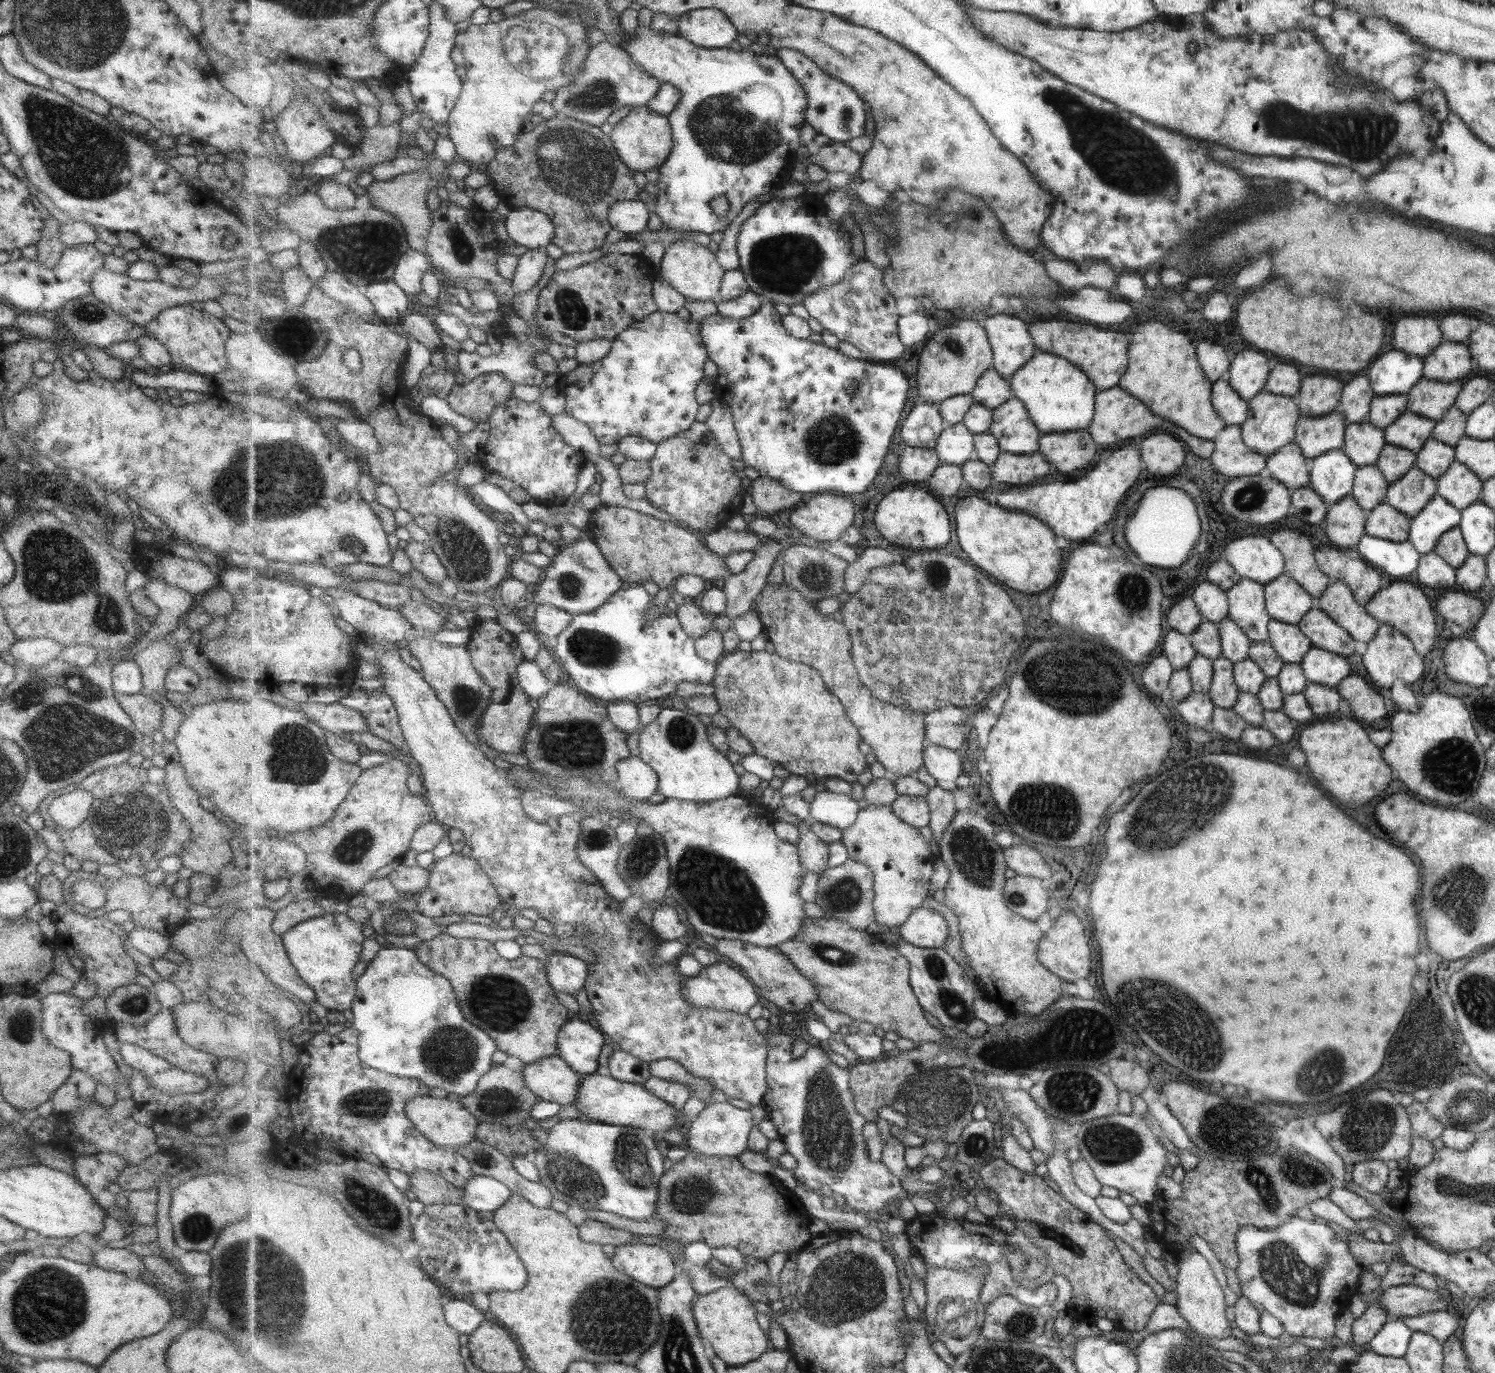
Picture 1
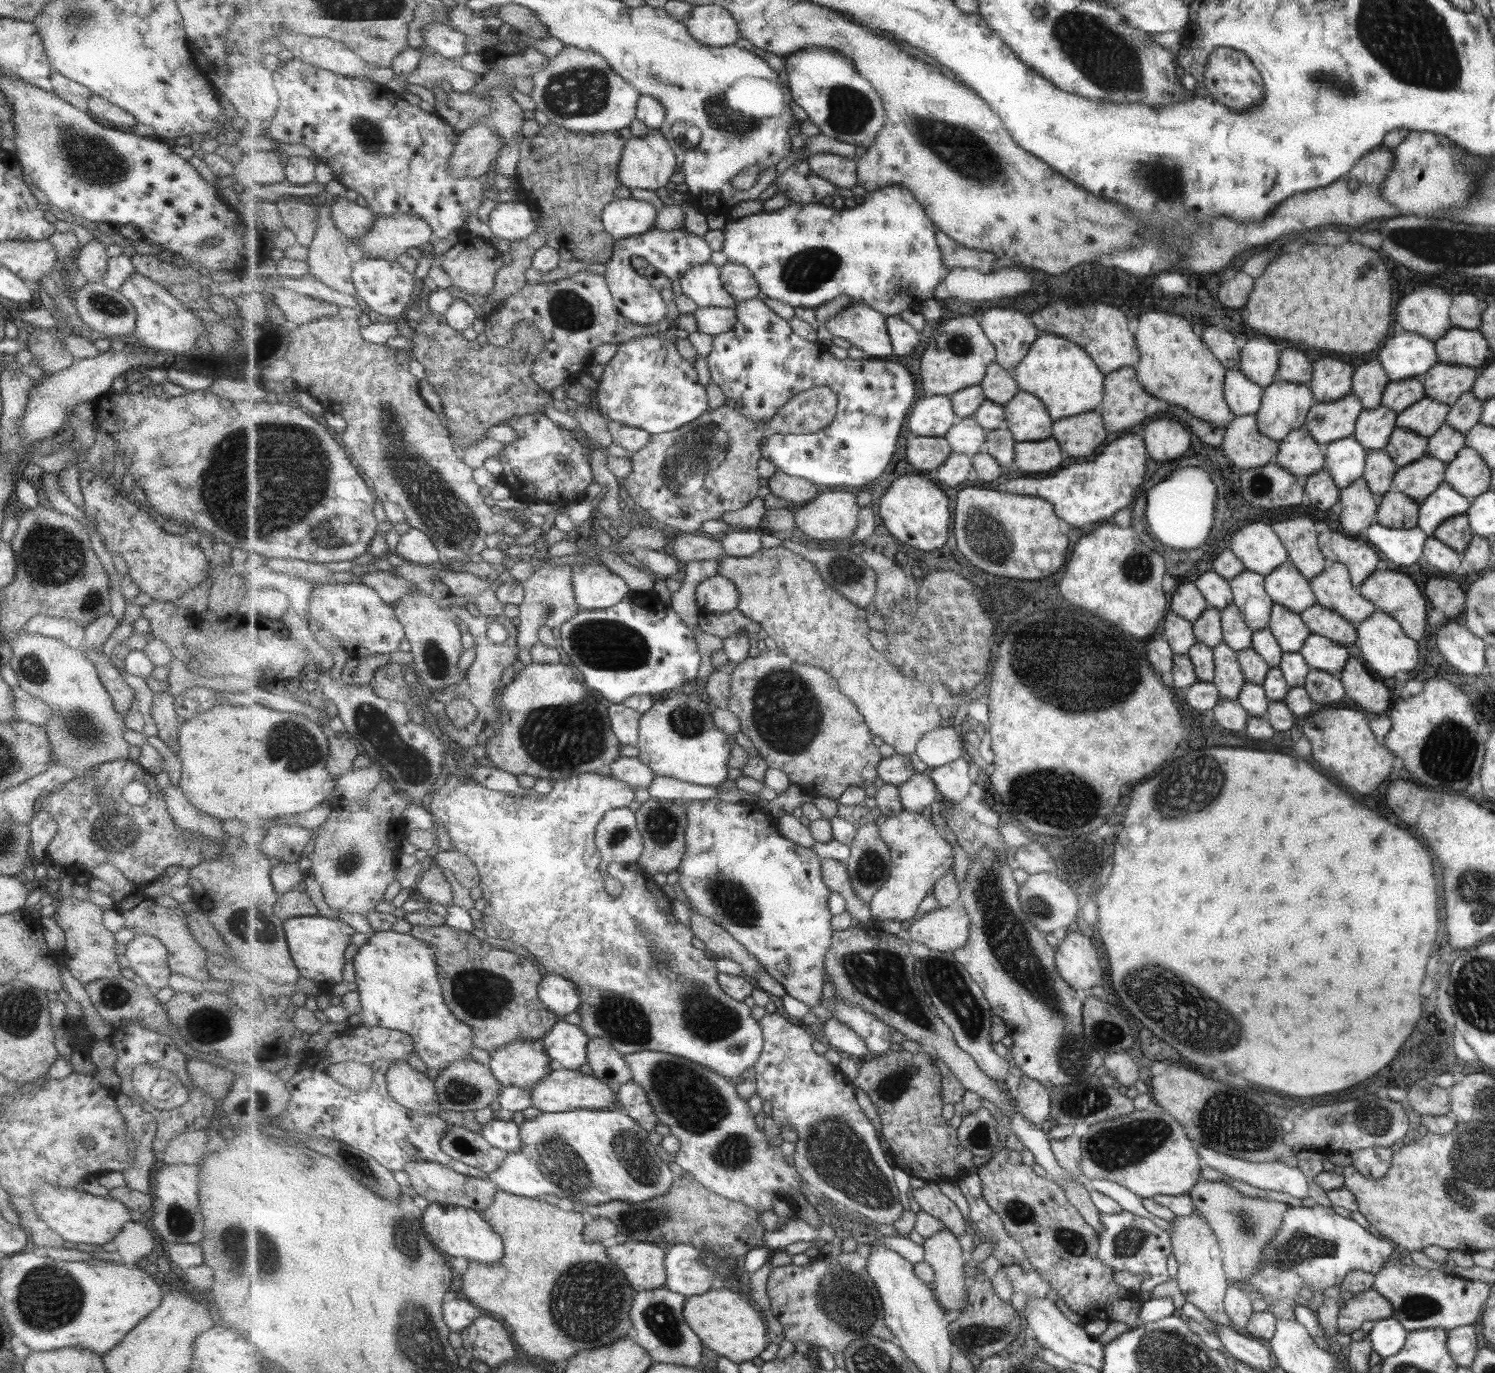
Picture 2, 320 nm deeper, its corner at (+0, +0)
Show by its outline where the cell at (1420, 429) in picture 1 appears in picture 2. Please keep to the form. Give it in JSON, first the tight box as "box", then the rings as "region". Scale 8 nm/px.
{"box":[1396,396,1450,437],"region":[[[1424,396],[1396,417],[1396,426],[1423,437],[1430,437],[1446,422],[1450,406]]]}

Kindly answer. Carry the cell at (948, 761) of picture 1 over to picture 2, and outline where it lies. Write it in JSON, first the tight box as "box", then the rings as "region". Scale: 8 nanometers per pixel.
{"box":[928,756,974,804],"region":[[[964,756],[951,764],[934,768],[928,773],[944,801],[957,804],[963,802],[969,796],[971,787],[974,786],[969,770],[971,770],[969,768],[969,758]]]}

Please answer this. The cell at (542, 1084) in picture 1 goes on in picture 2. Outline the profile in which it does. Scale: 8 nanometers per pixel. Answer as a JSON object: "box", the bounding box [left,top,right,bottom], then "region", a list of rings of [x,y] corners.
{"box":[489,1039,555,1087],"region":[[[542,1039],[510,1042],[500,1049],[490,1053],[489,1065],[494,1071],[494,1077],[506,1086],[534,1087],[544,1076],[555,1067],[552,1058],[547,1054],[546,1046]]]}

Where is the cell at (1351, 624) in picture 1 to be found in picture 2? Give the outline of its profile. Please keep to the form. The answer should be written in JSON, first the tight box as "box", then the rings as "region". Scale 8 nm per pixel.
{"box":[1309,563,1377,624],"region":[[[1332,563],[1309,581],[1317,602],[1349,622],[1358,624],[1377,610],[1374,603],[1355,592],[1349,571],[1343,563]]]}

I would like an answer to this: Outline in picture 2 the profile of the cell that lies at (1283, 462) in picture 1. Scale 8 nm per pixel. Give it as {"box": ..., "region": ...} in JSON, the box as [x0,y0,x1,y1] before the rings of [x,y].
{"box":[1275,425,1323,477],"region":[[[1304,425],[1292,430],[1278,442],[1275,464],[1296,477],[1312,475],[1323,466],[1317,443]]]}

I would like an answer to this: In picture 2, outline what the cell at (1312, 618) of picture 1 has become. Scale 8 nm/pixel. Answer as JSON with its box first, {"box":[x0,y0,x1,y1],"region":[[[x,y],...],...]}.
{"box":[1300,602,1355,645],"region":[[[1318,602],[1309,609],[1302,610],[1300,616],[1311,633],[1323,635],[1339,645],[1355,640],[1355,630],[1349,621]]]}

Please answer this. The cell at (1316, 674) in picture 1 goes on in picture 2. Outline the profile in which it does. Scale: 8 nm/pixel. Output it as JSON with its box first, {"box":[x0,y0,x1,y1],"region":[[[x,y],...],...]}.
{"box":[1298,633,1347,675],"region":[[[1310,633],[1298,653],[1311,669],[1339,675],[1347,662],[1347,650],[1331,639]]]}

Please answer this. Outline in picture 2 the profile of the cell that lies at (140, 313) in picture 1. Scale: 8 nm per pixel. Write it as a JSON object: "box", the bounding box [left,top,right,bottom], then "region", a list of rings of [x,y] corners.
{"box":[73,237,107,283],"region":[[[93,237],[79,249],[73,264],[83,274],[86,283],[101,283],[103,272],[107,268],[107,260],[106,247]]]}

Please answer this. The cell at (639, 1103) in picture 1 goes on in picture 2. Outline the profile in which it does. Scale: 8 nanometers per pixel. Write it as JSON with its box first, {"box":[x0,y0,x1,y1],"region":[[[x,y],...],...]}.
{"box":[531,1067,618,1113],"region":[[[553,1067],[552,1071],[534,1084],[531,1091],[532,1106],[543,1113],[562,1113],[577,1109],[608,1109],[618,1104],[618,1095],[606,1082],[579,1070]]]}

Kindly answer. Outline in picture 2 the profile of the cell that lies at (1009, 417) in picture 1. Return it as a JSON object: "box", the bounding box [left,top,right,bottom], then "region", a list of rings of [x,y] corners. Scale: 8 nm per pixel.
{"box":[1006,390,1053,442],"region":[[[1020,390],[1006,405],[1007,428],[1019,442],[1042,441],[1052,437],[1053,419],[1037,395]]]}

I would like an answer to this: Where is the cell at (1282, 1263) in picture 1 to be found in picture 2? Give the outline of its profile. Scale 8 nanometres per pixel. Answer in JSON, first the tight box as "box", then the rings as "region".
{"box":[1241,1205,1393,1320],"region":[[[1320,1205],[1312,1208],[1288,1207],[1281,1217],[1277,1235],[1261,1250],[1261,1263],[1257,1271],[1241,1282],[1255,1286],[1257,1291],[1254,1295],[1264,1293],[1277,1298],[1277,1303],[1267,1309],[1276,1320],[1293,1319],[1291,1308],[1295,1305],[1297,1292],[1303,1292],[1303,1283],[1321,1292],[1321,1286],[1326,1288],[1339,1284],[1349,1270],[1377,1275],[1393,1252],[1391,1245],[1371,1236],[1357,1222],[1337,1216],[1332,1208]]]}

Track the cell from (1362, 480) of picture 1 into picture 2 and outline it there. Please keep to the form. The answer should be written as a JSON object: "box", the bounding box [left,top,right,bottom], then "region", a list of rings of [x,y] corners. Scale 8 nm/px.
{"box":[1362,450,1398,494],"region":[[[1369,450],[1366,453],[1365,469],[1362,477],[1368,482],[1372,493],[1380,494],[1393,489],[1394,474],[1398,467],[1386,450]]]}

